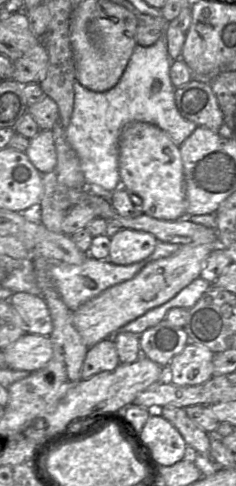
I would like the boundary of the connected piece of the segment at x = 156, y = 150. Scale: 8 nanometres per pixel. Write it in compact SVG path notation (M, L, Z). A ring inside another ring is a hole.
M145 122L126 125L119 139L118 168L121 186L140 198L143 214L167 221L187 217L180 149L166 132Z

